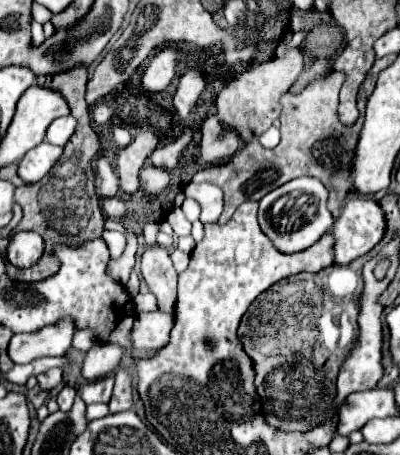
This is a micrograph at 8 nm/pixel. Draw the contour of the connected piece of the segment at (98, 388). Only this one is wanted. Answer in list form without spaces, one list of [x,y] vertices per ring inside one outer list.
[[[104,377],[96,383],[90,383],[88,387],[76,385],[76,389],[80,391],[82,399],[90,405],[90,403],[108,403],[112,397],[112,387],[114,387],[114,377]]]

